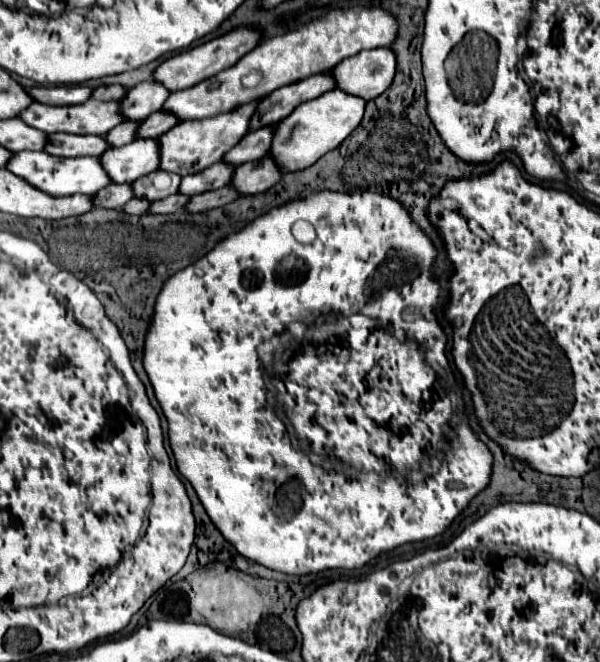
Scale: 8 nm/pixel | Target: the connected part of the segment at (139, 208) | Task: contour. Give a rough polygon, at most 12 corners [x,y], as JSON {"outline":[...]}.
{"outline":[[132,198],[120,210],[140,216],[150,202]]}

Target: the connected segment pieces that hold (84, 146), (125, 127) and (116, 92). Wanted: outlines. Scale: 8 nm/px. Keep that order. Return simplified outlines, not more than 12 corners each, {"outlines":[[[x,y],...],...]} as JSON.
{"outlines":[[[50,134],[44,152],[62,158],[100,156],[102,136]],[[122,122],[106,134],[110,148],[134,140],[138,122]],[[98,86],[94,88],[94,100],[120,100],[126,88]]]}

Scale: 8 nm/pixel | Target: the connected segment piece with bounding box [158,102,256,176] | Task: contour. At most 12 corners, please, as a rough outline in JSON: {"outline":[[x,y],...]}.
{"outline":[[256,104],[178,122],[158,136],[160,170],[198,174],[246,134]]}

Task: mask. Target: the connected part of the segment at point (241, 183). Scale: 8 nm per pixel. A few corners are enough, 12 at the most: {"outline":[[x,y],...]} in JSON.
{"outline":[[270,156],[234,168],[240,196],[270,190],[280,172]]}

